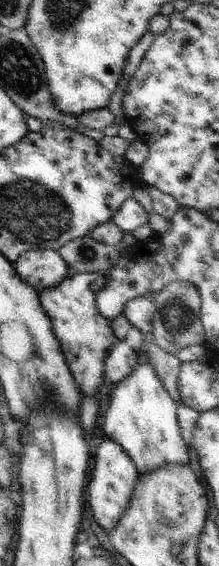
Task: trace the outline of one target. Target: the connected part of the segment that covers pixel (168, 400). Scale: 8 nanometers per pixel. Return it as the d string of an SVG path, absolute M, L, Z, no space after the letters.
M144 352L138 354L138 368L117 384L110 396L110 404L104 414L104 432L112 440L120 442L122 450L134 462L139 476L152 474L162 466L176 464L176 466L189 466L188 446L181 435L177 419L177 406L179 403L168 394L165 386L146 358Z

